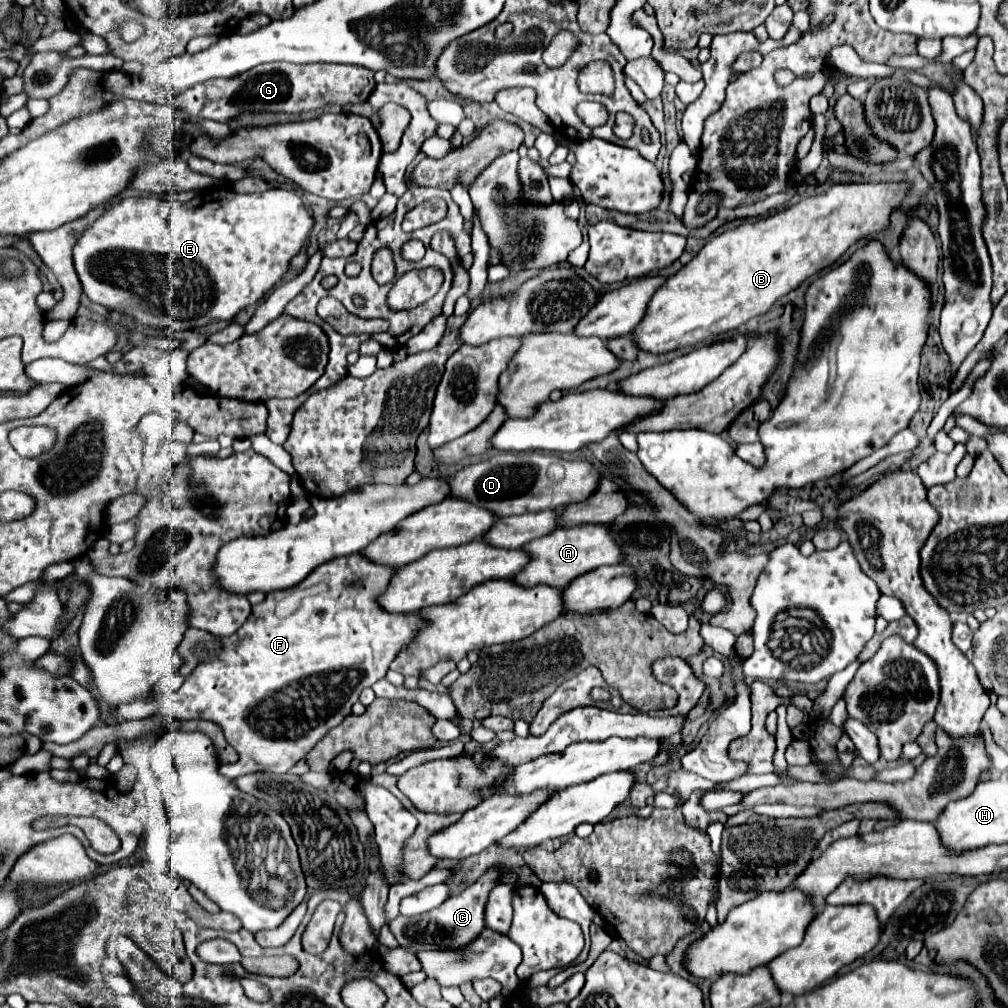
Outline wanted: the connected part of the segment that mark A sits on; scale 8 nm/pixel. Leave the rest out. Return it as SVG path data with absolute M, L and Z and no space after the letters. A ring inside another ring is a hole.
M581 523L581 525L565 525L557 527L553 533L545 537L537 537L537 541L529 541L521 547L529 555L529 563L513 577L513 583L531 589L537 585L565 587L569 581L579 577L581 573L593 571L601 565L617 565L623 555L617 549L617 543L609 537L609 527L599 523Z

